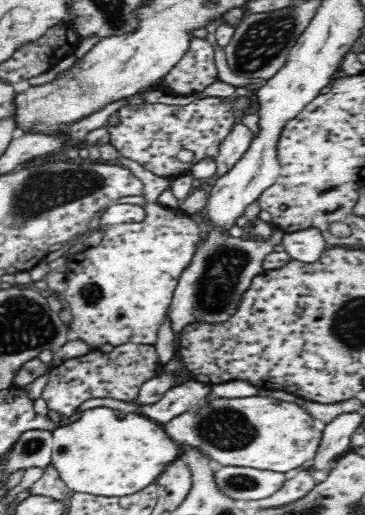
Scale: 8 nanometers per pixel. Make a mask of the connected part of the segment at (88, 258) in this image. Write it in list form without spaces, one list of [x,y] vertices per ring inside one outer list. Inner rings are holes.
[[[121,156],[119,164],[131,170],[143,182],[143,195],[147,199],[144,207],[145,218],[140,222],[111,226],[104,232],[101,242],[97,246],[86,247],[83,251],[73,255],[67,261],[68,269],[65,271],[67,280],[63,287],[63,297],[66,307],[70,309],[73,317],[70,326],[72,336],[92,345],[94,350],[105,342],[111,343],[114,347],[123,343],[155,345],[157,330],[165,322],[167,310],[171,304],[171,296],[177,288],[177,280],[179,280],[181,272],[185,270],[185,266],[191,262],[201,232],[189,214],[164,207],[158,202],[159,194],[169,186],[166,177],[157,176],[149,170],[145,170],[141,164]]]

